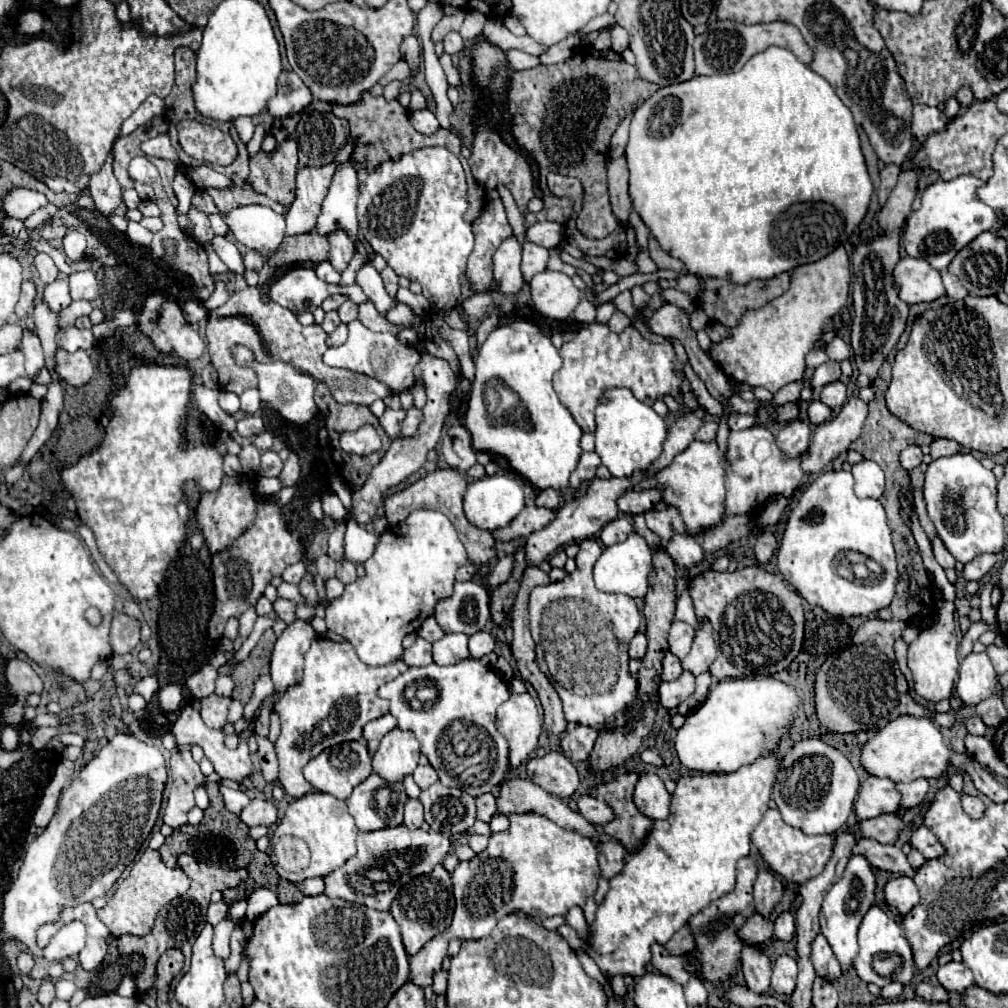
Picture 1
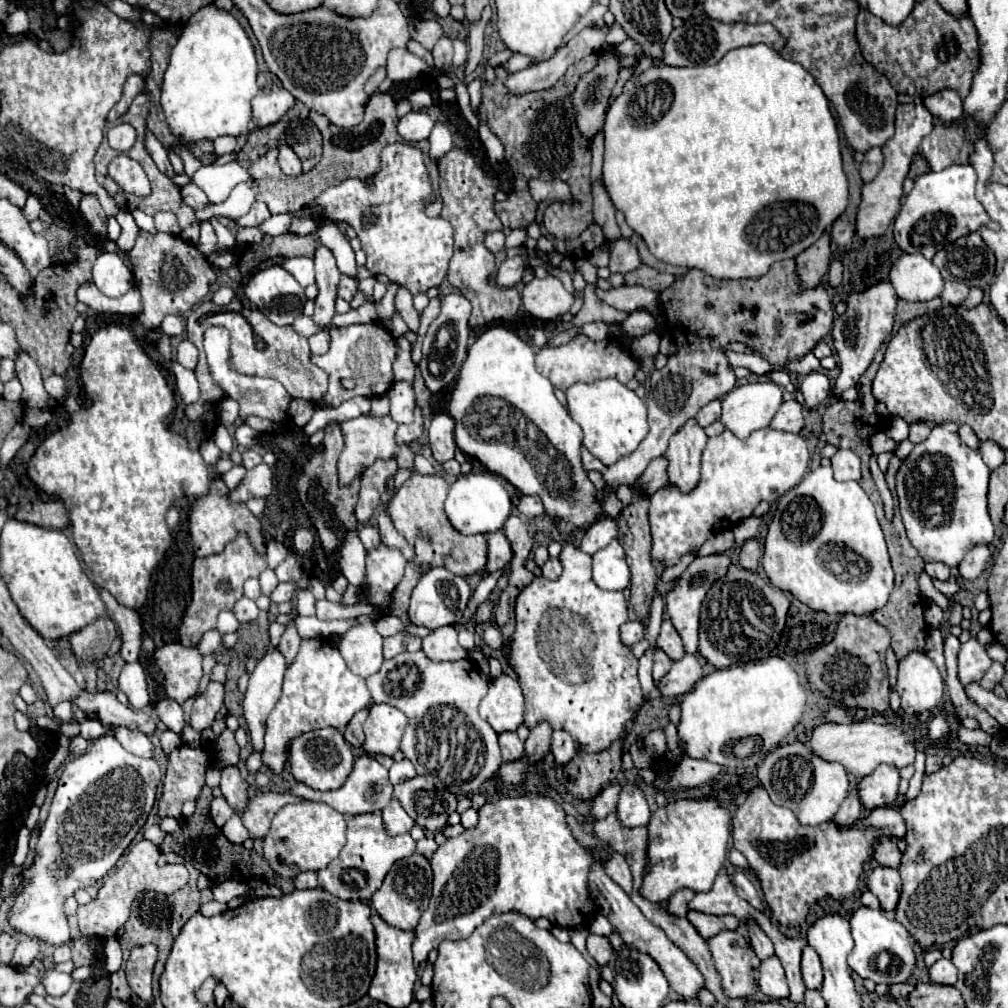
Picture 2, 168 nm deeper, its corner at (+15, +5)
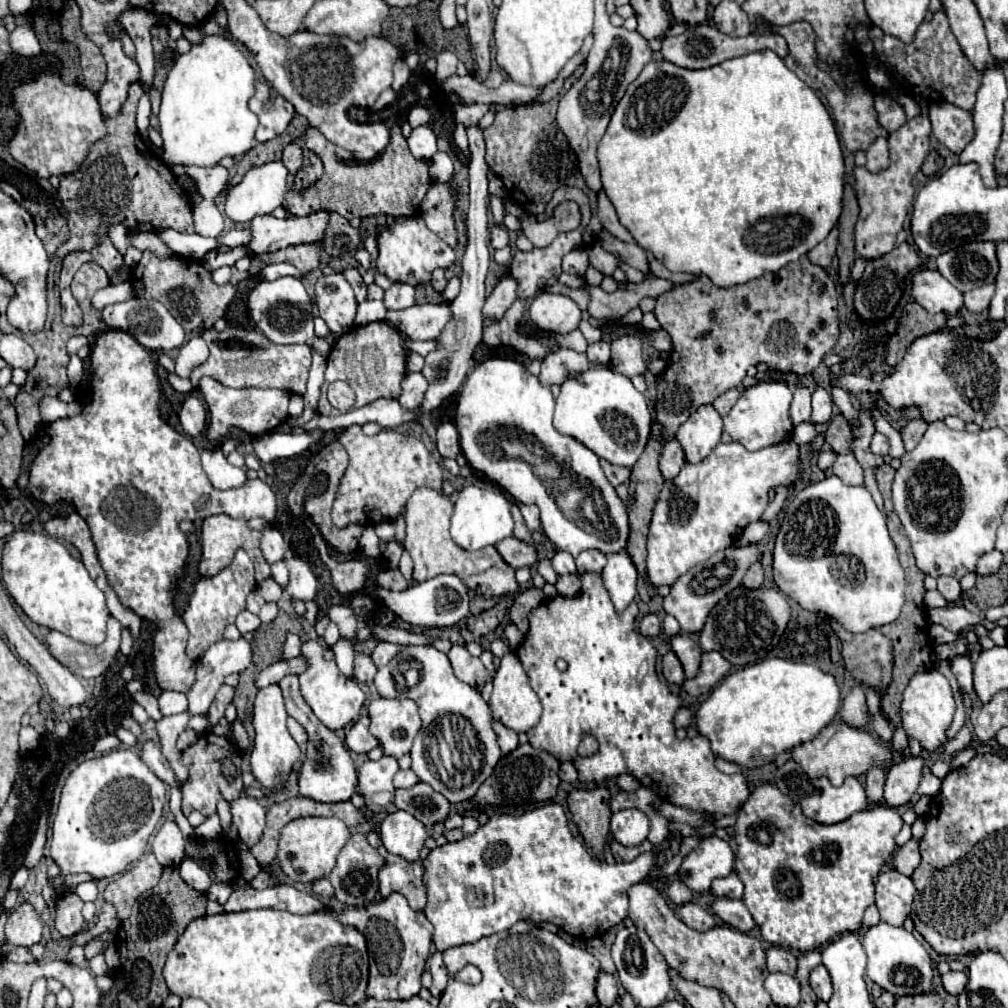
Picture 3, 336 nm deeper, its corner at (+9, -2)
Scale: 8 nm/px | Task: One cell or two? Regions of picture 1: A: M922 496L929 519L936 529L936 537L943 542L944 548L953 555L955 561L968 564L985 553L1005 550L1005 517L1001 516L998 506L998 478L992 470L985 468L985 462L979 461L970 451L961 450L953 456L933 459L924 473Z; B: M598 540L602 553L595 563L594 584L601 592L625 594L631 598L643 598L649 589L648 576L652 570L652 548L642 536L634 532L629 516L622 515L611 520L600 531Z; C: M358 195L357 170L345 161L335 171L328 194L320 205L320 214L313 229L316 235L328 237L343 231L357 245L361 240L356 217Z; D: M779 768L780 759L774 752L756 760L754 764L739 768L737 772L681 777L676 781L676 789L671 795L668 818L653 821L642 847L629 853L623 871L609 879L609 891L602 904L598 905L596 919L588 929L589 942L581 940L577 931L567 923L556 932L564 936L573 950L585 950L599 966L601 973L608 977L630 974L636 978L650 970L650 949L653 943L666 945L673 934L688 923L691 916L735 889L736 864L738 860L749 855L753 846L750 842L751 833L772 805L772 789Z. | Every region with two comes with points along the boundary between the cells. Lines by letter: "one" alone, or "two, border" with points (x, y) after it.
A: one
B: two, border (633, 530), (622, 541), (602, 547)
C: one
D: one

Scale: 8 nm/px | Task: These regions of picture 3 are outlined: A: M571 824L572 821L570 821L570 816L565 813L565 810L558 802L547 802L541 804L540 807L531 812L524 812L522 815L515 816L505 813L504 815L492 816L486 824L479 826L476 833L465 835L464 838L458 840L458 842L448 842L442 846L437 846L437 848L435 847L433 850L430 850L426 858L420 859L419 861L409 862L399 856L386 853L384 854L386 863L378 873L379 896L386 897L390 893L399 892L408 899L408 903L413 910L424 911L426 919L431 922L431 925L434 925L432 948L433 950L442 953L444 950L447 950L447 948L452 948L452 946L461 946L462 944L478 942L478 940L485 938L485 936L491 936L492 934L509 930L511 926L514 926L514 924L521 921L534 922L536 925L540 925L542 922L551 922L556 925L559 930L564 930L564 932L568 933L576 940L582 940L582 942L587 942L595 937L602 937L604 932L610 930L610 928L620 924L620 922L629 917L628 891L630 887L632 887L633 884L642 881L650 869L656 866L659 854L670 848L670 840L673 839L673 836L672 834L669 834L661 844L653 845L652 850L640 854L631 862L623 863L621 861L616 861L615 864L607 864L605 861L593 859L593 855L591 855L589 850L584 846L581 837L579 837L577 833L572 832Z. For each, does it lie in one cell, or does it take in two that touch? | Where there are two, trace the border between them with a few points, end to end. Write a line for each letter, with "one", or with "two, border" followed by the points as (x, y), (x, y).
A: two, border (421, 860), (423, 868), (422, 881), (425, 887), (426, 898), (423, 910)

